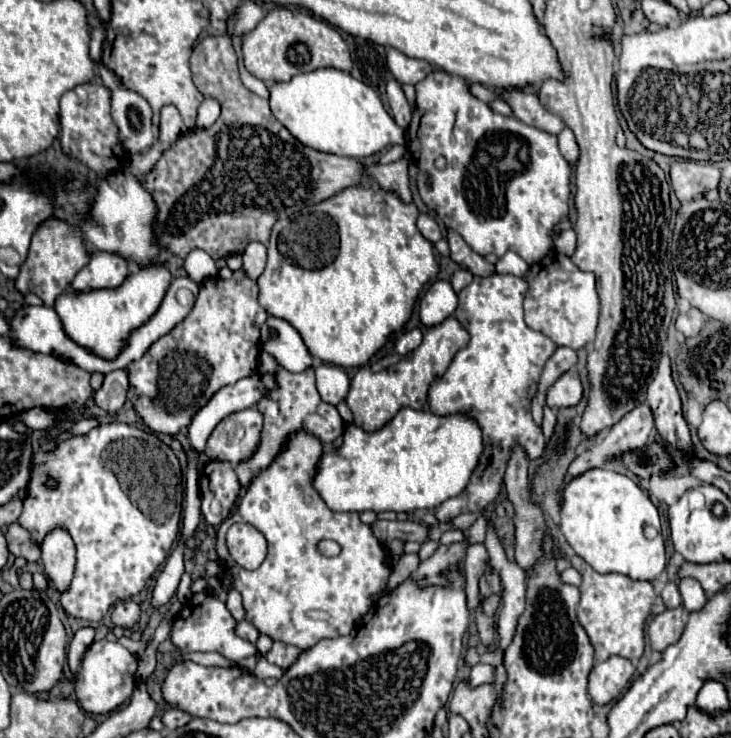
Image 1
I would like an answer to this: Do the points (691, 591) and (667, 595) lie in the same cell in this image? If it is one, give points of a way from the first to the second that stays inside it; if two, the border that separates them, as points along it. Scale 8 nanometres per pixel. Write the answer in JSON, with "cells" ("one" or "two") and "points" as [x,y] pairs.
{"cells":"two","points":[[678,583],[679,590],[682,594],[683,606]]}

